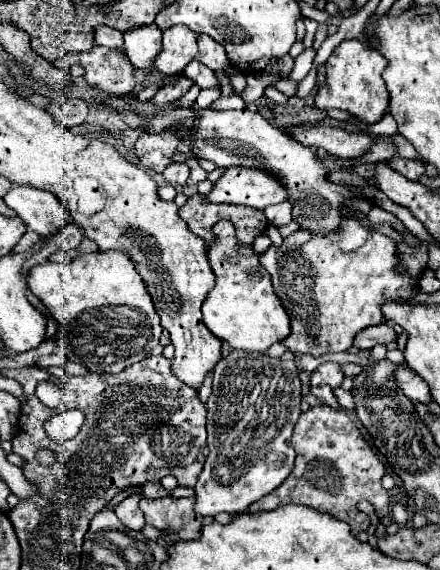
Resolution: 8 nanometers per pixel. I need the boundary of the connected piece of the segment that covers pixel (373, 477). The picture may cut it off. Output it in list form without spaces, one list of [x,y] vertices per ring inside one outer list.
[[[326,405],[310,407],[296,423],[292,445],[296,449],[296,463],[288,481],[284,481],[280,489],[268,493],[268,497],[254,501],[248,507],[250,513],[272,511],[288,503],[304,503],[316,511],[324,511],[346,521],[352,527],[352,535],[358,535],[370,525],[368,515],[358,509],[362,499],[368,499],[374,505],[378,517],[386,517],[390,513],[390,497],[380,483],[384,477],[384,465],[346,411],[334,411]]]

